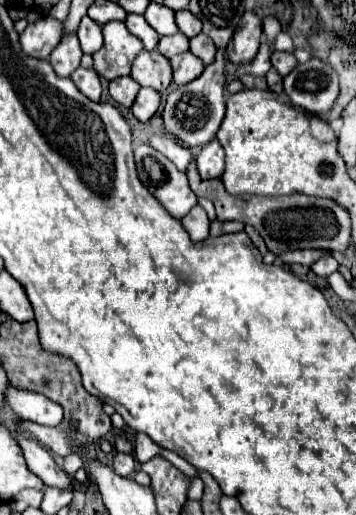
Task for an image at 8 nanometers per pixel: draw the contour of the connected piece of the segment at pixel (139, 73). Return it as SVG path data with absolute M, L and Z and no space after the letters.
M142 50L132 62L132 78L140 86L150 86L162 92L172 82L172 68L168 58L164 58L160 52Z

